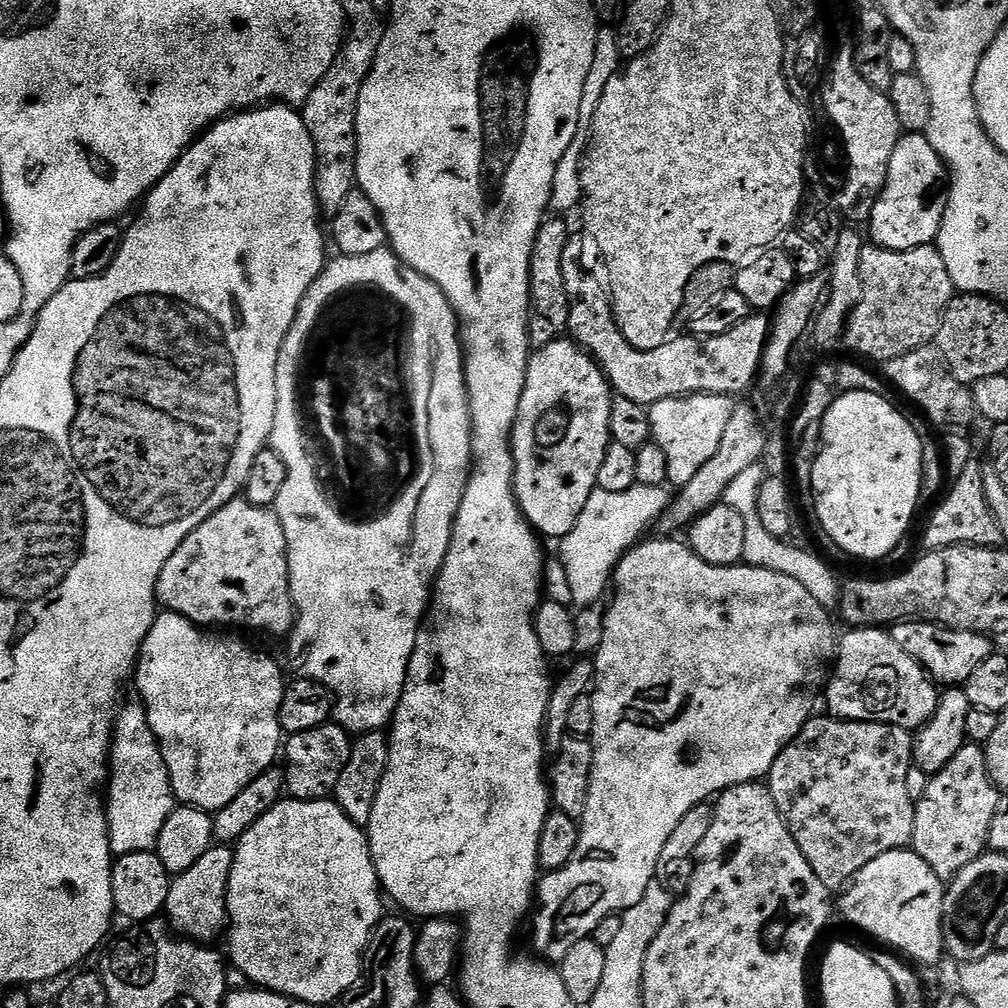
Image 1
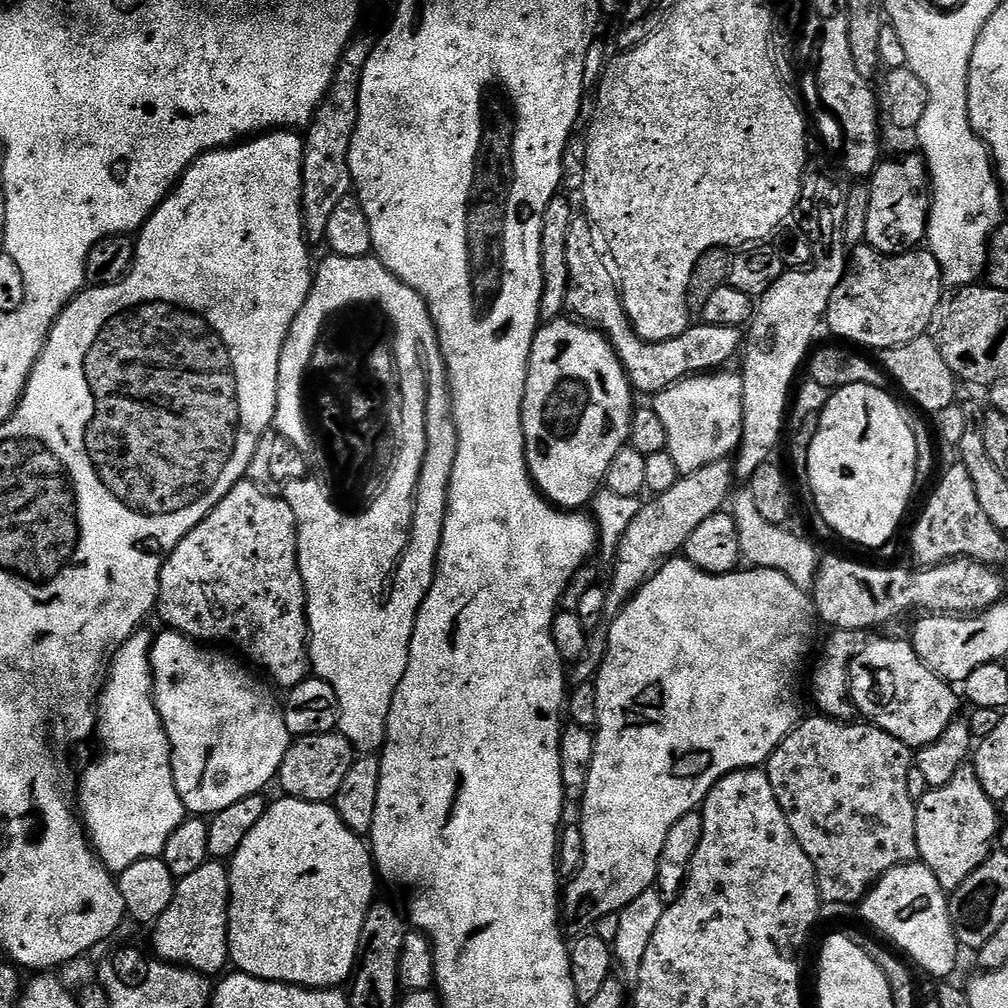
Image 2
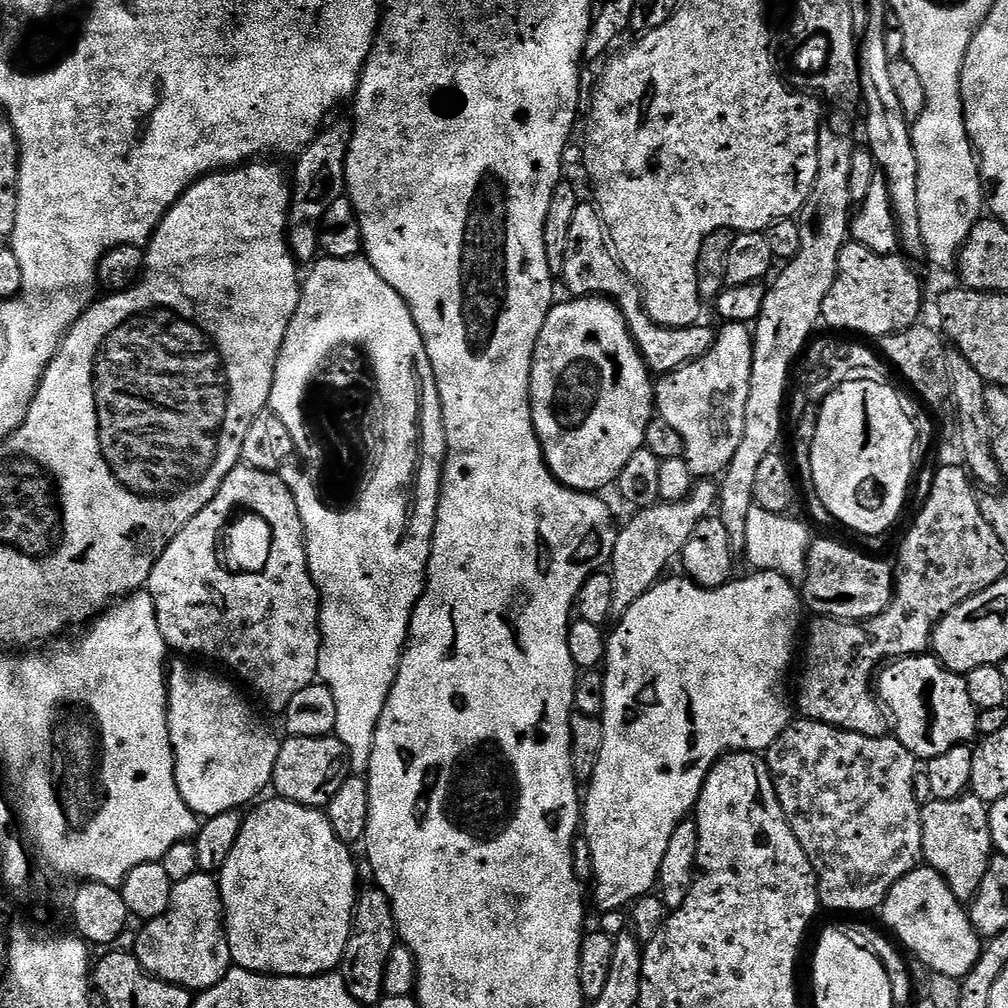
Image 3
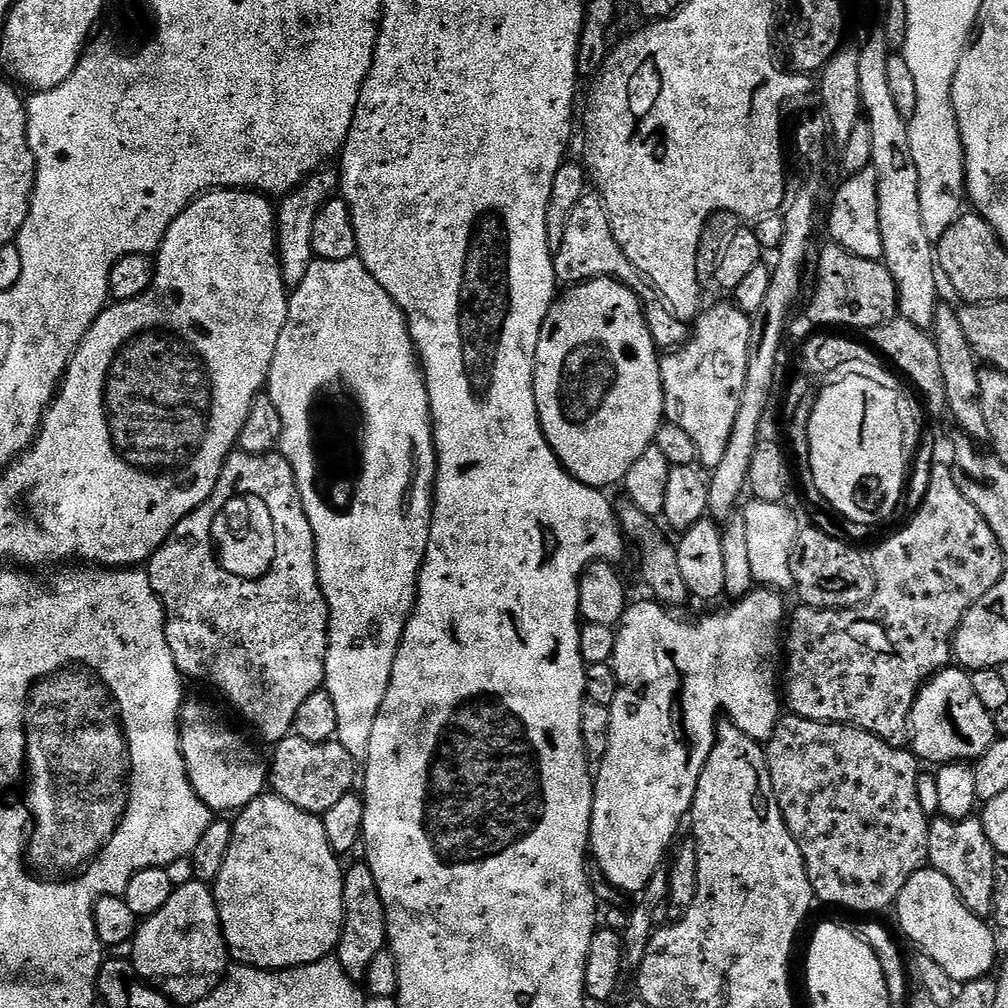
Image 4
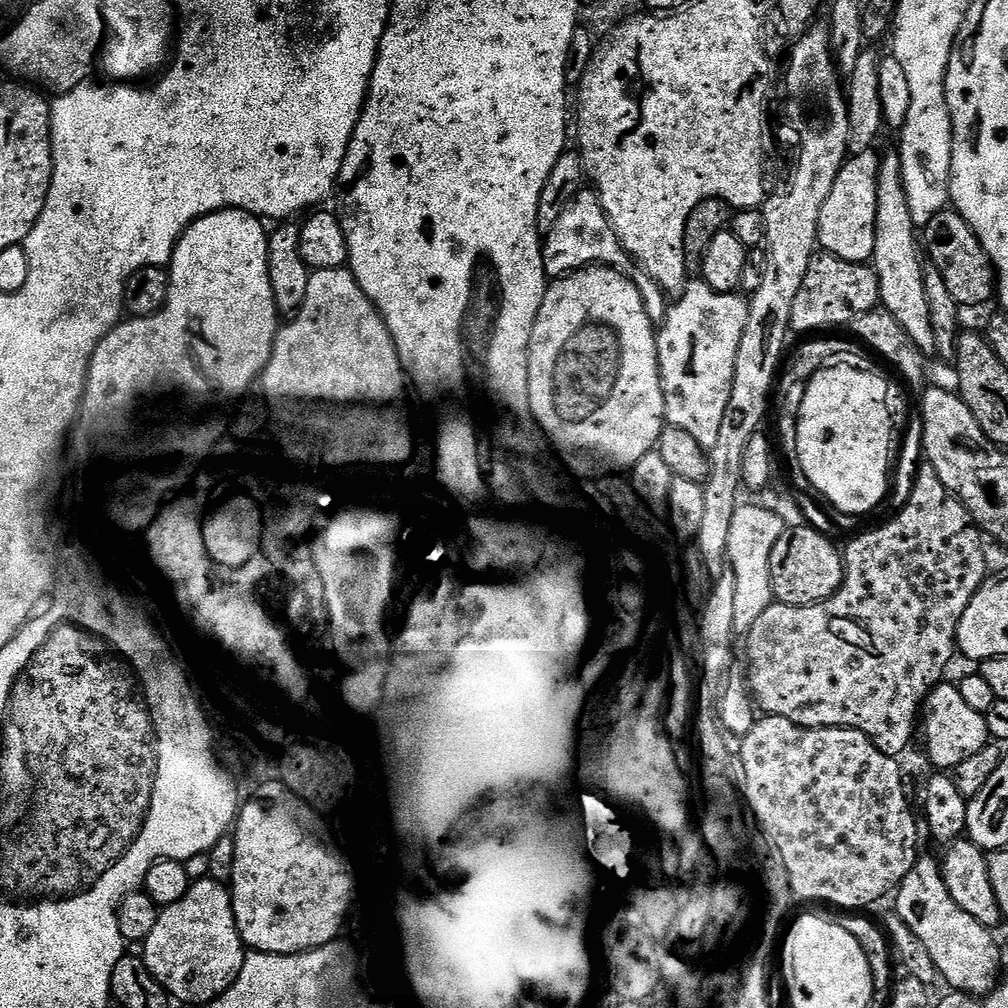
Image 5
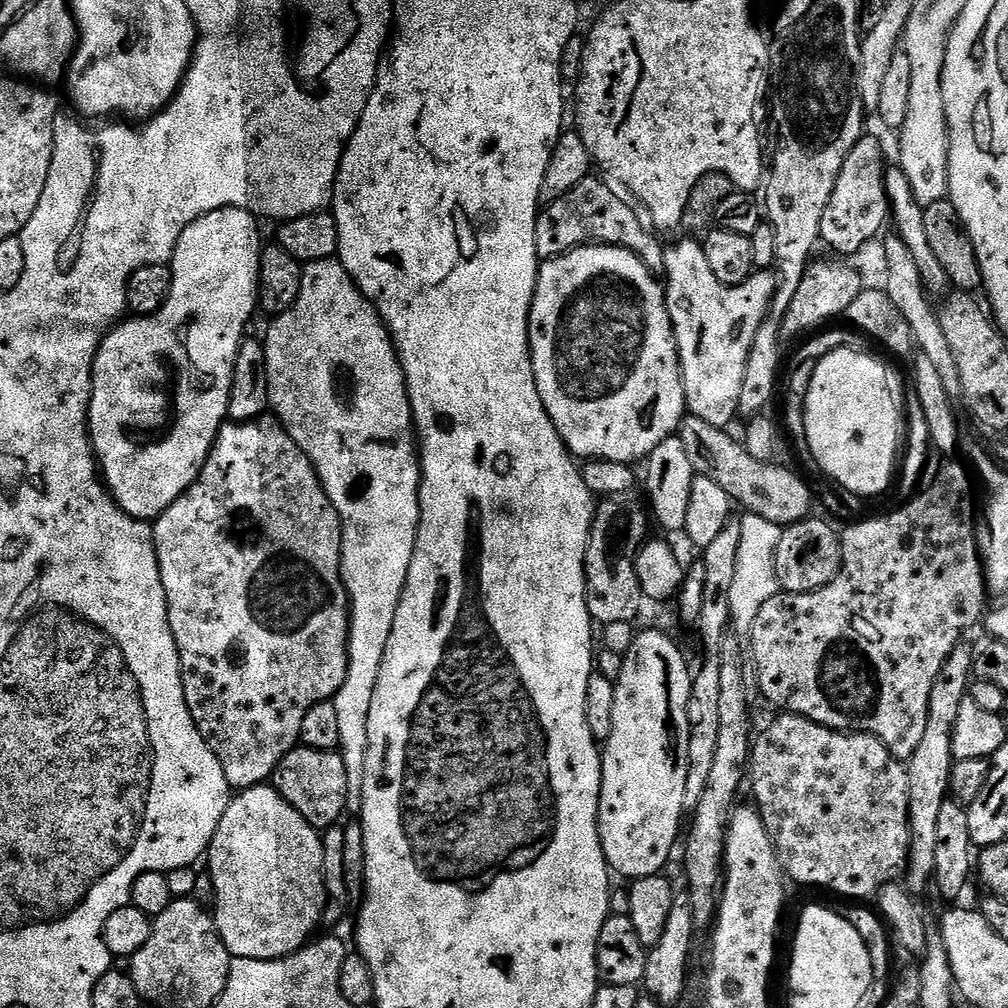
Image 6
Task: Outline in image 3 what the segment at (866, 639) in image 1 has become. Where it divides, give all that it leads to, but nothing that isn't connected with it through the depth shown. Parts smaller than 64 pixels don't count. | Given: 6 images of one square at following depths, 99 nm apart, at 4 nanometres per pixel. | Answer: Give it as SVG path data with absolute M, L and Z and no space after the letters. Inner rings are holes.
M921 654L919 656L902 656L898 660L893 660L879 669L878 675L874 680L874 691L883 707L886 709L887 715L890 717L891 723L894 725L895 739L902 742L902 746L906 746L906 750L910 750L912 755L921 761L927 762L938 758L938 754L946 754L946 750L954 750L954 746L959 744L971 745L977 739L978 733L978 710L974 706L974 702L970 702L970 690L968 689L968 681L961 673L952 672L949 668L944 667L935 655Z

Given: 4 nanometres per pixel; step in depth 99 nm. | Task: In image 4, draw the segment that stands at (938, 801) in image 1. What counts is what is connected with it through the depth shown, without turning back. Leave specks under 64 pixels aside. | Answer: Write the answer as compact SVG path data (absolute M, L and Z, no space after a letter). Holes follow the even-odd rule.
M975 815L967 816L964 820L940 816L928 825L928 864L934 870L946 874L946 878L950 878L950 886L958 890L964 905L976 916L992 916L997 855L995 846L984 833L983 819Z

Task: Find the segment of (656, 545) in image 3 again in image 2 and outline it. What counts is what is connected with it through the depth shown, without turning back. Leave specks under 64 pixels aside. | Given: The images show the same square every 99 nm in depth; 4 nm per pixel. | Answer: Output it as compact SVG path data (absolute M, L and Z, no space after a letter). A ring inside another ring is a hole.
M731 459L719 460L710 466L702 466L702 470L690 472L681 475L678 482L674 482L674 487L666 494L649 499L649 504L645 503L641 507L638 518L634 518L634 522L630 524L626 530L626 534L622 536L622 542L616 549L614 557L614 568L612 570L612 589L607 589L607 596L604 600L603 612L600 616L600 624L595 629L589 631L587 640L587 650L582 659L575 661L568 674L569 683L576 687L580 684L591 683L601 668L602 662L605 660L606 650L609 648L610 626L617 620L618 614L623 610L625 604L636 595L636 592L645 584L660 567L661 564L673 559L677 554L683 553L686 542L690 538L690 534L694 534L694 529L702 523L706 518L710 518L710 514L721 511L725 507L724 504L733 495L732 484L734 485L734 464Z

